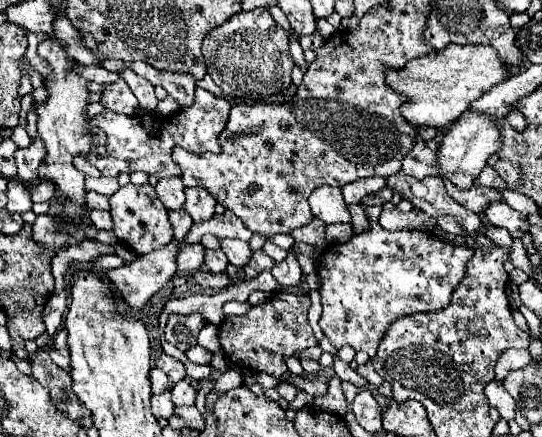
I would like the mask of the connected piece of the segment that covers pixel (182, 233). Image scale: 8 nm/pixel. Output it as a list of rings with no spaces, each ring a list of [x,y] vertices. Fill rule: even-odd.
[[[178,209],[178,211],[170,211],[168,213],[168,219],[170,219],[170,225],[172,225],[172,231],[174,231],[174,239],[162,247],[160,251],[154,251],[154,253],[148,253],[148,255],[140,255],[136,261],[124,265],[124,267],[118,267],[118,269],[110,269],[106,271],[106,277],[116,285],[116,289],[120,291],[122,295],[122,301],[130,307],[130,309],[142,309],[150,297],[154,293],[158,293],[178,271],[178,265],[176,265],[176,255],[178,255],[178,245],[184,241],[184,237],[188,235],[190,231],[190,225],[192,221],[188,219],[188,213],[184,209]]]

